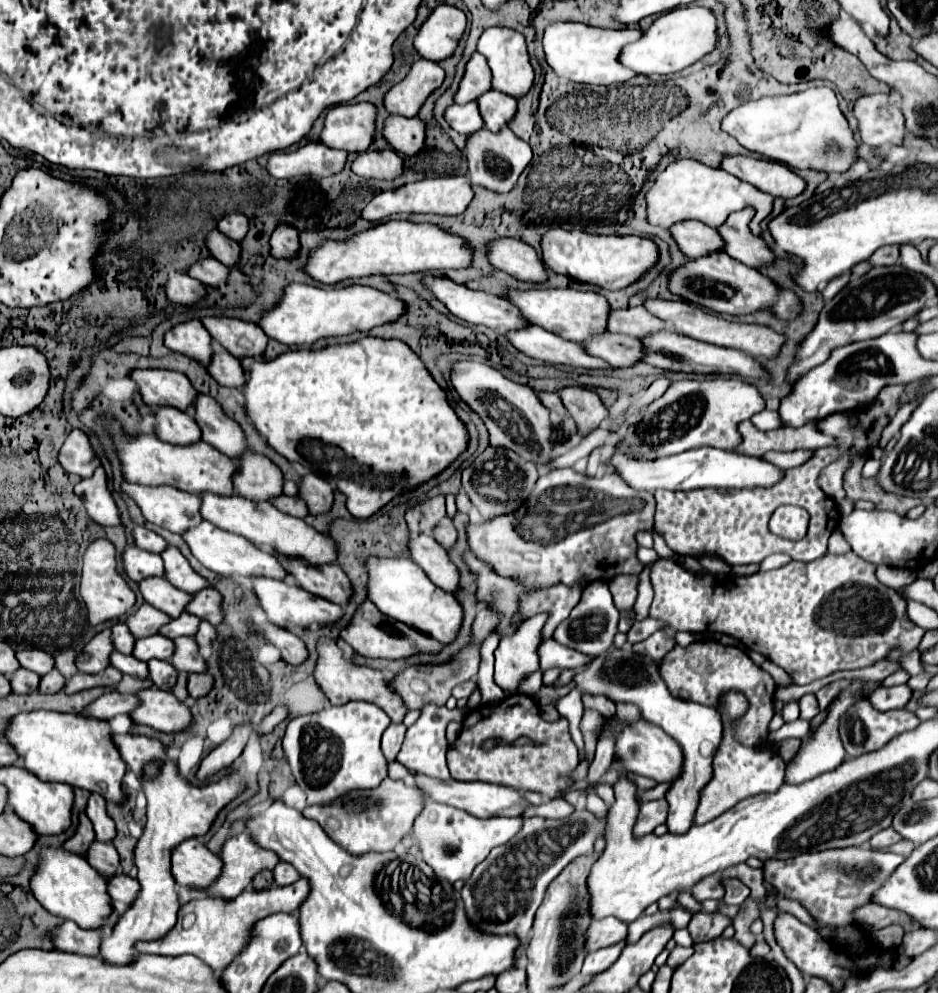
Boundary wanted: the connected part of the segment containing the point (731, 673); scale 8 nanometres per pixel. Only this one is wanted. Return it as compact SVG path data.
M694 641L688 647L674 645L664 655L664 659L660 661L660 669L658 671L660 671L660 677L664 679L668 691L672 695L676 695L678 699L682 699L682 701L690 699L694 703L702 703L702 705L708 705L708 707L718 707L720 701L716 701L716 699L720 699L726 691L740 691L748 699L748 711L744 713L744 717L740 717L734 723L734 739L738 739L738 743L742 743L746 747L754 747L754 745L758 745L760 741L764 741L768 737L768 723L774 717L776 683L770 677L770 673L766 673L762 667L754 665L752 659L742 649L738 649L734 645L722 645L720 641Z

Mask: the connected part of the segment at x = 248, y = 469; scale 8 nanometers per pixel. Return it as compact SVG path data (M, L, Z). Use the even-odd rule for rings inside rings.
M246 451L238 461L238 469L240 471L234 477L238 495L250 501L270 501L282 495L282 471L268 457Z

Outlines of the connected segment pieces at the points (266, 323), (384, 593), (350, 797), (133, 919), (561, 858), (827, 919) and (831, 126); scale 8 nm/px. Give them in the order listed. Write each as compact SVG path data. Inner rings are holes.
M292 283L284 289L284 299L272 311L262 315L260 327L270 337L284 345L314 345L320 339L344 337L354 331L370 331L374 327L394 323L406 315L406 303L394 295L372 287L330 287L318 289L314 285Z
M372 557L366 561L366 567L370 571L370 583L368 583L368 599L376 603L376 607L384 613L390 615L408 627L414 627L432 639L440 641L442 645L450 645L464 621L464 611L462 605L456 601L454 595L442 591L436 587L422 567L418 567L412 559L402 557L402 559L378 559Z
M386 777L376 789L350 791L348 795L332 801L332 805L308 805L302 815L318 821L326 835L350 855L364 855L370 851L392 851L412 831L412 823L422 809L424 793L416 785L408 787L402 781Z
M114 735L114 743L120 749L122 759L128 763L128 767L136 773L142 791L148 799L148 821L144 825L144 833L136 845L136 867L138 867L138 881L140 881L140 895L138 899L128 907L124 915L120 915L118 925L110 935L106 935L100 943L100 959L108 965L126 967L136 961L136 949L134 945L138 941L156 941L162 939L176 923L176 913L180 909L180 901L176 895L176 881L170 873L170 857L172 849L178 847L182 841L192 837L202 837L210 831L214 819L218 813L232 803L238 795L246 791L246 779L240 771L232 771L218 779L216 783L204 783L194 785L186 779L182 779L178 771L176 759L170 759L166 755L166 747L150 737L142 735ZM146 763L160 763L162 767L154 775L154 779L146 779L144 765Z
M578 809L568 819L524 817L522 829L504 845L494 847L490 855L474 869L462 887L462 899L468 919L486 933L516 933L520 947L516 957L524 955L534 913L540 907L552 879L578 855L586 855L594 847L596 835L604 835L606 819L598 821L590 811Z
M842 847L842 849L826 849L816 853L802 853L790 859L766 859L764 861L764 879L774 885L784 897L798 901L818 923L818 935L828 942L833 949L856 961L856 969L860 973L870 973L880 969L880 953L882 949L872 943L872 939L862 937L860 943L848 943L834 935L836 927L854 925L854 911L862 905L872 903L870 899L882 887L882 883L896 871L902 863L902 855L876 851L872 847Z
M814 87L794 95L762 97L742 103L724 117L722 129L750 153L786 163L790 169L844 173L858 159L858 143L830 87Z

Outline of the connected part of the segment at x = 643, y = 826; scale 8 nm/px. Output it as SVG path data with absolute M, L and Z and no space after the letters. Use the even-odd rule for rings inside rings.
M654 799L654 801L642 803L638 823L634 825L636 835L652 833L656 825L666 823L666 817L668 817L668 801L666 799Z

